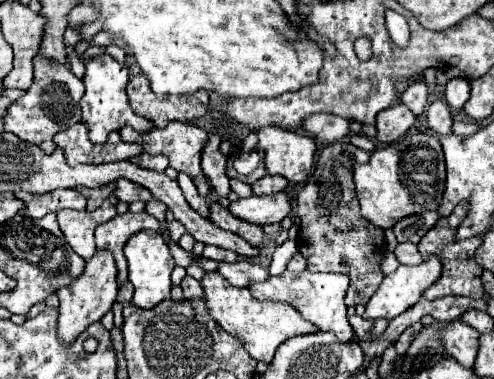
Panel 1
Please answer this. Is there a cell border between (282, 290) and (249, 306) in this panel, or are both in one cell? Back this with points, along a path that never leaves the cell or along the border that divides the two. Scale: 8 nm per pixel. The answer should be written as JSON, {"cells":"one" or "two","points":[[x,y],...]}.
{"cells":"two","points":[[248,287],[256,300],[280,301],[291,304],[297,311],[300,311],[300,314],[306,320],[315,324],[319,331]]}

